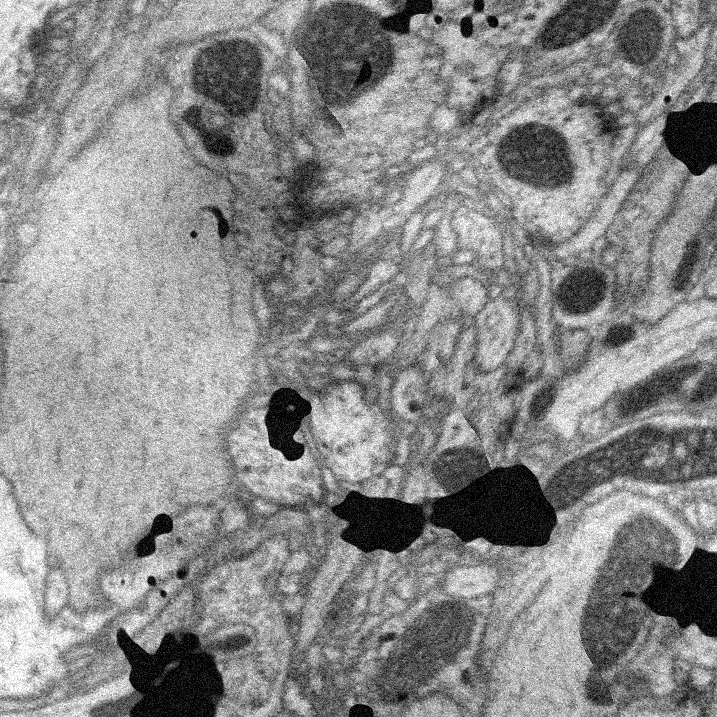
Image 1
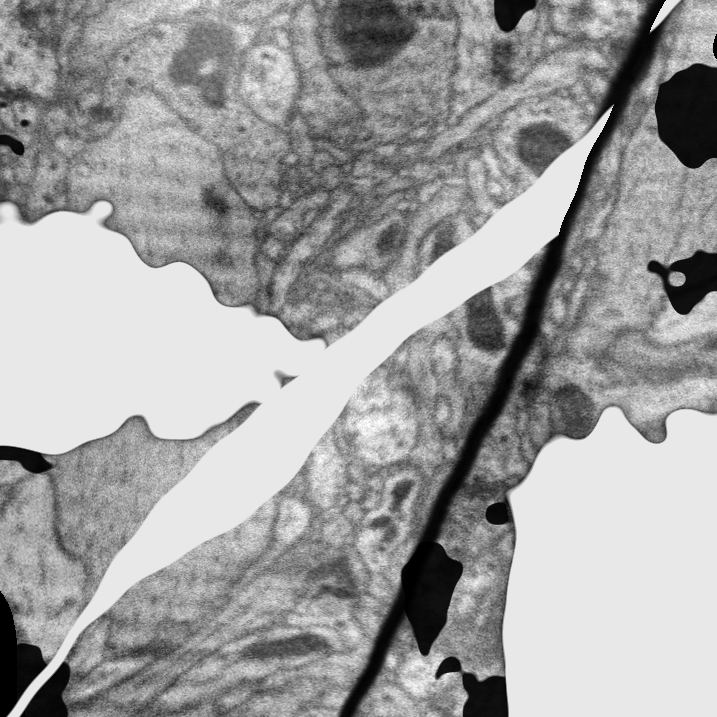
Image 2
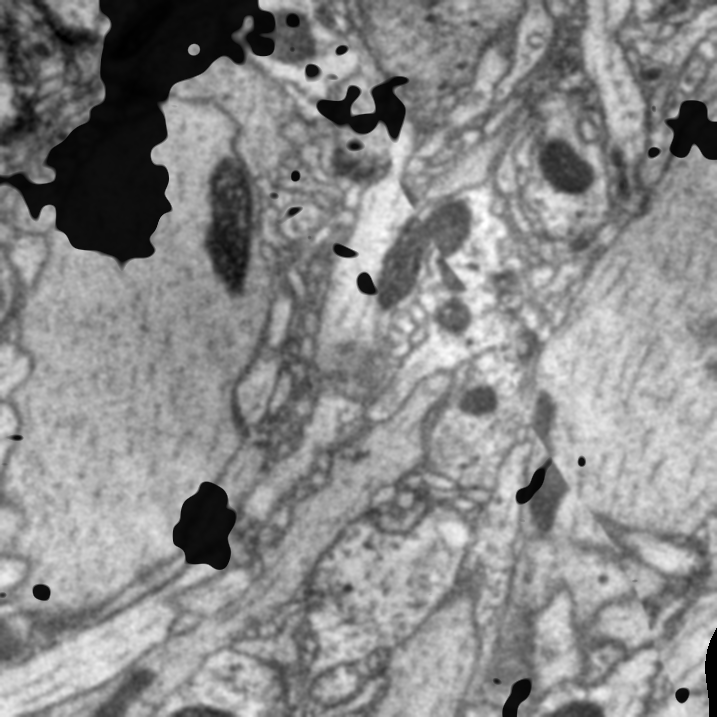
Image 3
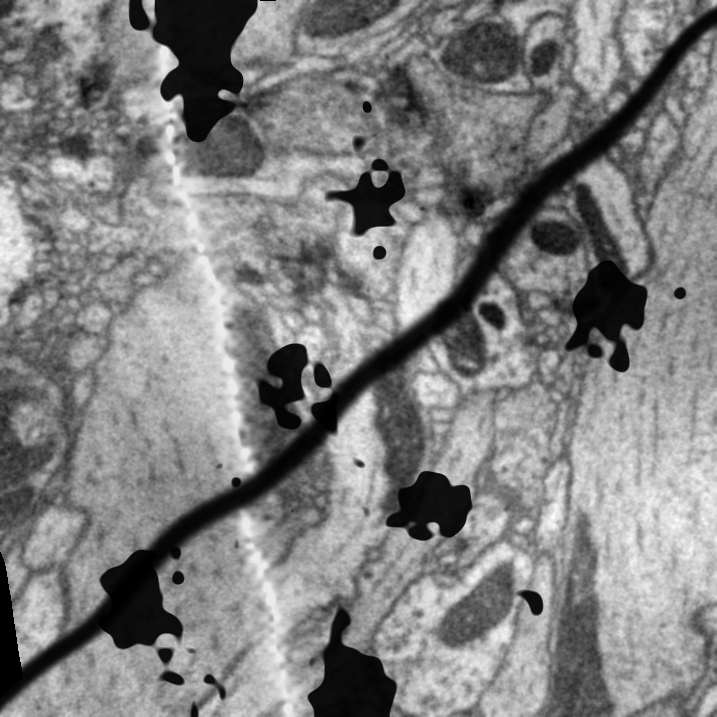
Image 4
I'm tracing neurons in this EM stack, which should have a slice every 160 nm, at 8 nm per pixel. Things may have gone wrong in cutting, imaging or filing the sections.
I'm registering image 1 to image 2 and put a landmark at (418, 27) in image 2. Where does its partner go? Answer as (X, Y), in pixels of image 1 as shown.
(406, 57)

